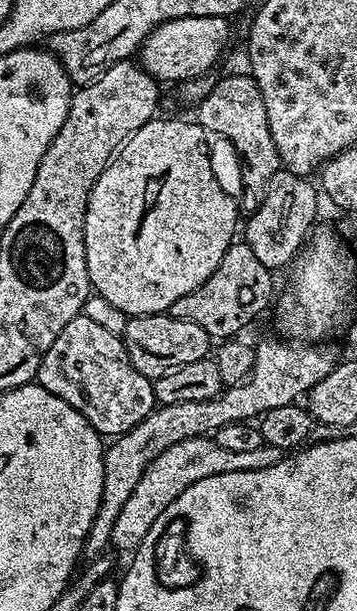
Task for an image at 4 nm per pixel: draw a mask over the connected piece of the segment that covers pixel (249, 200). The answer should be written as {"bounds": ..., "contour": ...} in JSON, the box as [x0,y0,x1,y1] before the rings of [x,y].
{"bounds":[196,74,282,213],"contour":[[[252,74],[225,75],[214,82],[212,89],[200,96],[197,107],[196,122],[214,136],[222,135],[227,142],[233,143],[235,150],[241,154],[245,162],[245,171],[241,175],[241,183],[245,186],[245,196],[240,196],[239,207],[248,213],[259,209],[265,196],[267,185],[277,171],[282,170],[281,154],[275,147],[271,137],[271,125],[267,123],[267,105],[263,105],[263,93],[259,93],[259,85]]]}

